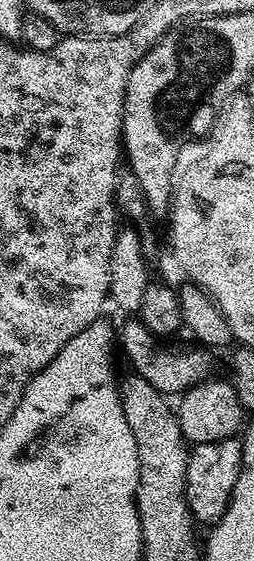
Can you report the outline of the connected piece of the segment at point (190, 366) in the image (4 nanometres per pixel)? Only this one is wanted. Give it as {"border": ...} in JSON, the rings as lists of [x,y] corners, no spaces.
{"border":[[[129,317],[125,319],[126,323],[117,331],[117,341],[131,363],[132,369],[139,377],[151,383],[162,396],[178,396],[186,390],[195,386],[201,380],[206,380],[209,376],[211,367],[210,352],[205,349],[192,347],[193,349],[169,349],[159,346],[162,345],[158,338],[150,329],[140,321],[140,318]]]}

